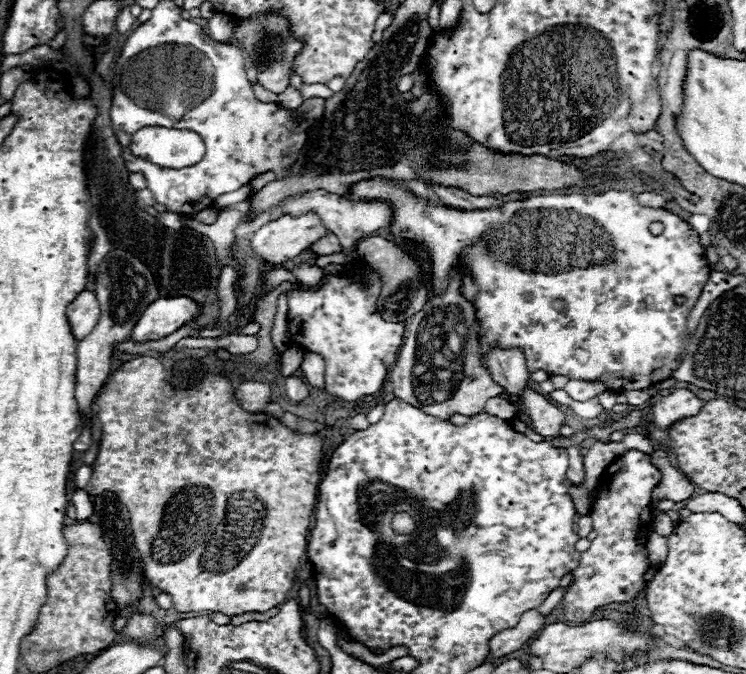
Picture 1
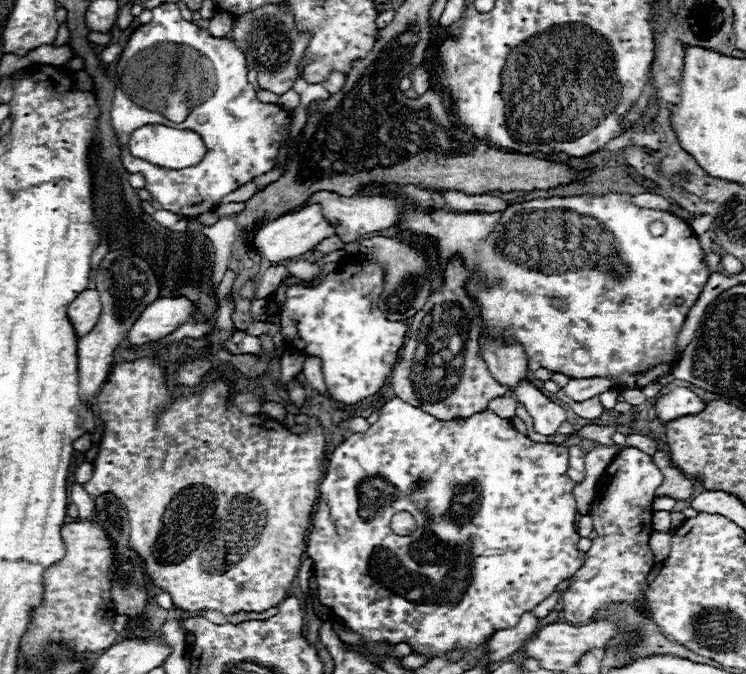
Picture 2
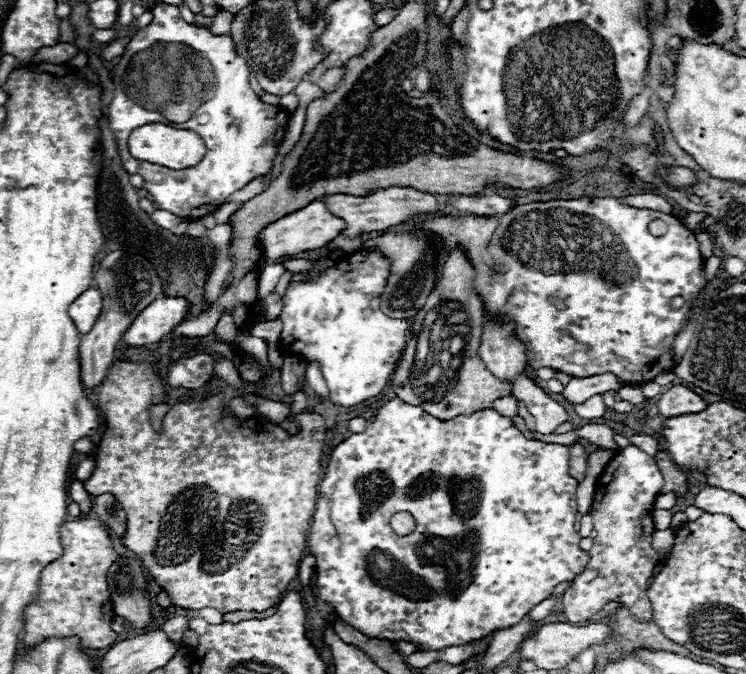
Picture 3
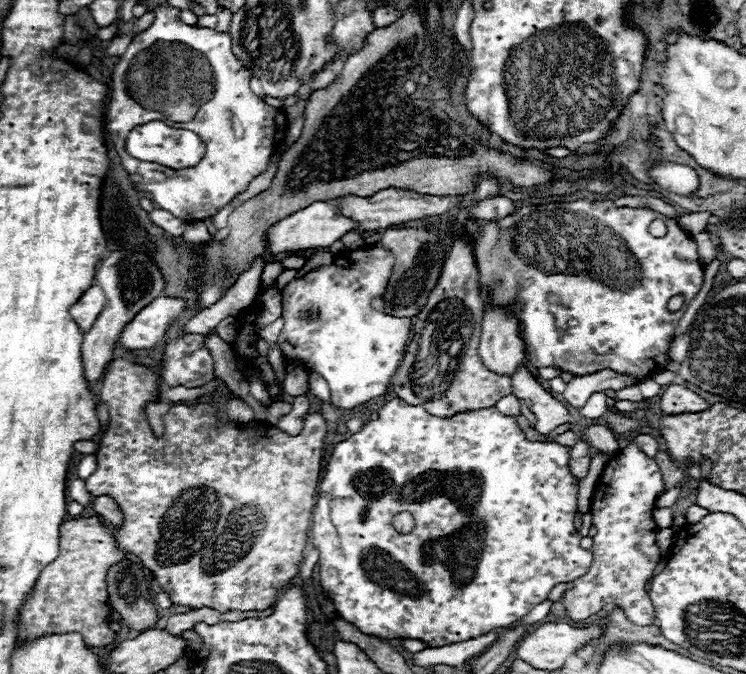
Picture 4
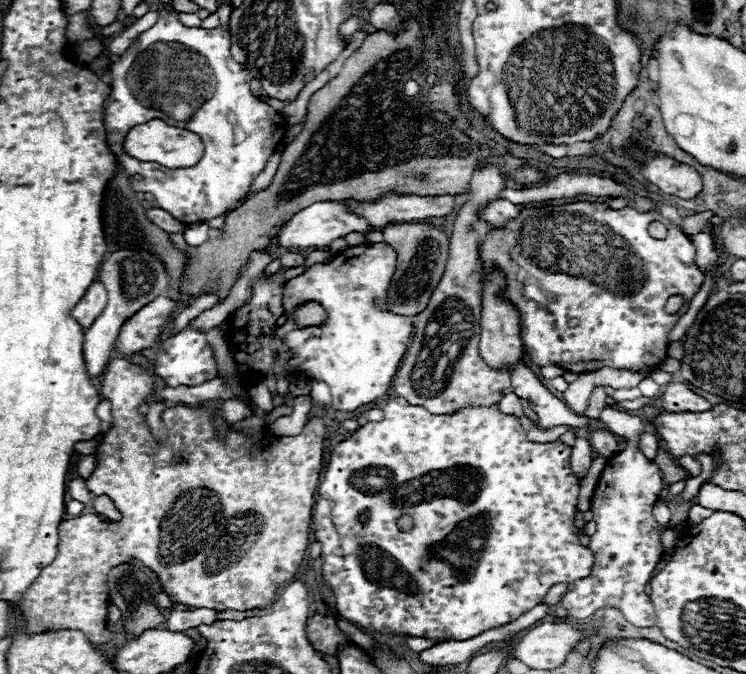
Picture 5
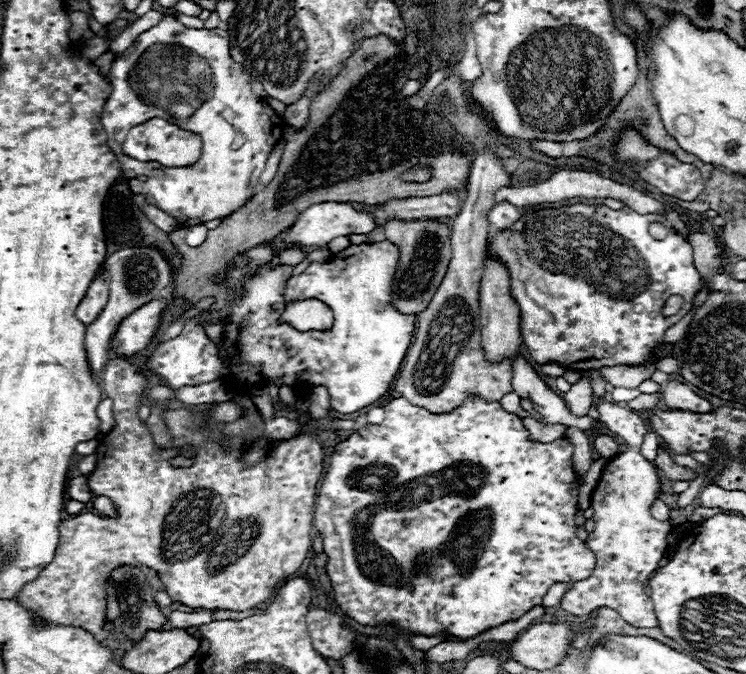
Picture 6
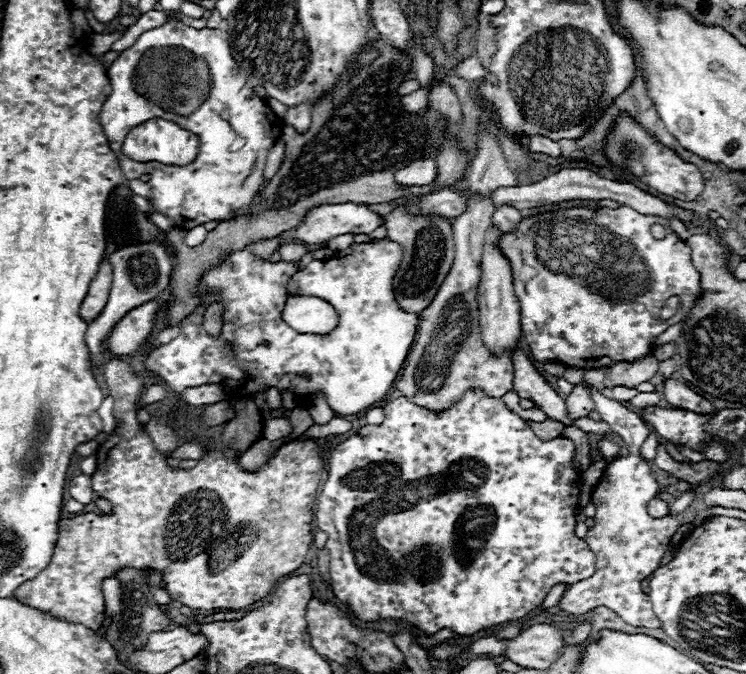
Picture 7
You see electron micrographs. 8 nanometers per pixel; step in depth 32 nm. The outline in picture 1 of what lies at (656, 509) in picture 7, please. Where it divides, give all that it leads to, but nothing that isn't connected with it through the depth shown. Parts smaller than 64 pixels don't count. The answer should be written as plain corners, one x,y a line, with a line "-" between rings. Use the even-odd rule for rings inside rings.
660,514
656,520
654,520
654,532
664,532
664,536
670,536
672,534
672,520
668,514

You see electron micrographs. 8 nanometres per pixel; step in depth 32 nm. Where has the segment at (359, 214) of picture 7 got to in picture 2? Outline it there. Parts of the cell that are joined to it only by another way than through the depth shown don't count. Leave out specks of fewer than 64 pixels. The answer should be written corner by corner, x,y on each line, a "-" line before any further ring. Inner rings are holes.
312,204
312,206
308,206
308,208
300,210
300,212
286,214
282,218
278,218
278,220
272,220
272,222
264,224
254,236
254,248
262,258
278,264
282,260
296,258
302,252
314,250
324,238
330,238
330,236
336,236
336,228
324,218
322,206

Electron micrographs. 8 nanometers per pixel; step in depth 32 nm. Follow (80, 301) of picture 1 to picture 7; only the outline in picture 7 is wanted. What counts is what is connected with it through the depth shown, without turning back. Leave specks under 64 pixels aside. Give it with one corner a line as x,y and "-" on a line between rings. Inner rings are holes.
104,256
104,260
100,262
100,270
94,276
94,280
90,282
88,294
80,306
80,316
86,322
92,322
104,308
104,304
108,302
108,294
110,294
110,284
112,284
112,266
108,262
108,258

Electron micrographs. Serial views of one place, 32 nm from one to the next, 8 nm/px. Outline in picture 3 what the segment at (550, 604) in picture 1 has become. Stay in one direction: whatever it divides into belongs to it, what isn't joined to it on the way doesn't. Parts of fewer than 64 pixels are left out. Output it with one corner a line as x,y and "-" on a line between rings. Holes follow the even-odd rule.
546,598
544,602
540,602
540,604
536,604
532,610
530,610
530,620
542,620
542,618
546,618
550,612
552,612
552,606
556,604
556,600
554,598

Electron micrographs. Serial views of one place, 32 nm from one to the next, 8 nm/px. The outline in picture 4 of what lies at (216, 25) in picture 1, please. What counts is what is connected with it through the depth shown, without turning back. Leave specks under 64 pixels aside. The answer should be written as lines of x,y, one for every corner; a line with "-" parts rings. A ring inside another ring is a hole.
220,6
218,12
216,12
216,16
218,16
218,26
216,26
216,30
218,30
218,32
228,32
230,20
232,20
232,12
230,12
228,8

